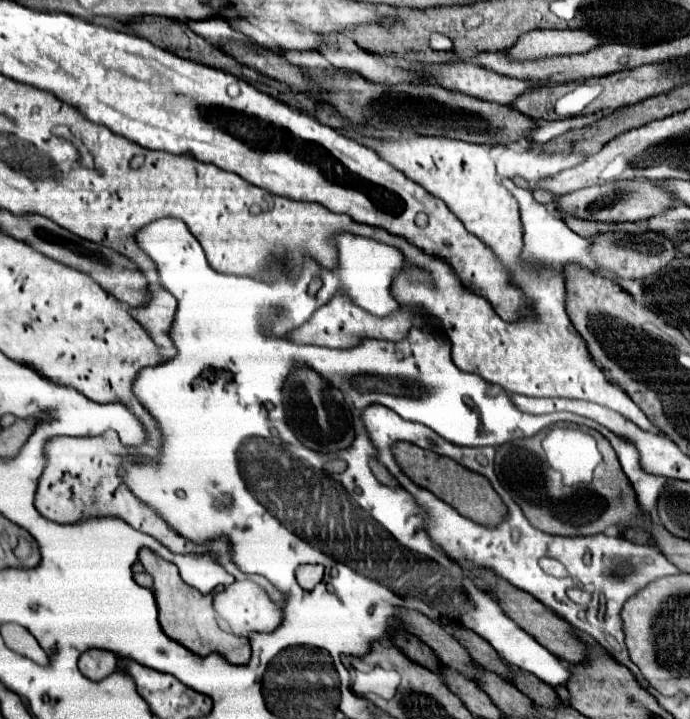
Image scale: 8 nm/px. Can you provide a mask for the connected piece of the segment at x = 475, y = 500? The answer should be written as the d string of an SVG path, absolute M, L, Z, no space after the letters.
M397 441L393 443L393 455L401 471L419 487L431 491L437 495L441 501L449 503L453 509L457 509L463 517L469 517L471 521L479 525L499 525L507 517L507 507L493 489L493 485L479 473L461 467L457 461L449 457L435 455L431 451L419 449L417 445L411 445L407 441Z

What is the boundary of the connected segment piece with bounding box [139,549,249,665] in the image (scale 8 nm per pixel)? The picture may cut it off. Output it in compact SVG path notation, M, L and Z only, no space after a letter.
M143 549L139 555L139 561L143 563L145 571L153 577L155 585L153 585L153 593L157 597L157 607L159 607L159 623L165 631L167 637L175 639L177 643L181 643L183 647L187 647L189 651L205 657L211 653L219 653L223 655L229 663L237 663L239 665L239 655L243 651L243 647L249 647L249 639L247 637L239 637L239 639L227 639L227 635L223 635L223 643L219 643L219 639L211 639L211 631L215 631L215 615L211 615L213 605L211 605L211 593L203 595L199 593L195 587L187 585L177 567L169 561L163 561L161 557L153 555L151 551Z

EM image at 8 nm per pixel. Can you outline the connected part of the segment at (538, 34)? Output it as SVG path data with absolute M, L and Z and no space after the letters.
M535 29L519 37L509 55L513 59L539 59L559 53L583 53L597 47L597 39L587 31L571 29Z

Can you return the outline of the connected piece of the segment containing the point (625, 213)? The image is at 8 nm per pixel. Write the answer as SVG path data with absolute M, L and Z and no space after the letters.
M635 179L635 181L609 181L603 185L593 185L587 189L579 189L555 199L555 209L565 215L575 215L587 221L601 221L601 223L623 223L623 221L639 221L649 219L653 215L663 213L673 201L673 195L667 195L655 181Z

